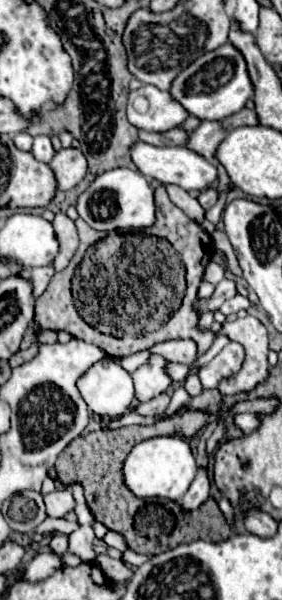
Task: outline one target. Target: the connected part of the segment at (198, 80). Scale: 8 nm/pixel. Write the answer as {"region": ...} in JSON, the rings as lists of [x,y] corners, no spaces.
{"region":[[[225,43],[223,47],[205,53],[185,67],[171,83],[169,93],[189,115],[201,121],[221,121],[245,107],[245,103],[253,97],[253,85],[241,53],[231,43]]]}

